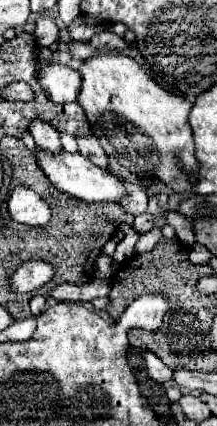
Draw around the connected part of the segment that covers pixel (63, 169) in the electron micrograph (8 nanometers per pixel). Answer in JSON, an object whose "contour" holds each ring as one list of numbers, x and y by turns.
{"contour":[[37,148,37,164,43,170,43,174,53,182,53,186,57,190,61,190,77,200,83,200,83,202,119,202,121,198,127,196,127,188,117,176,95,166,93,162,89,162,81,154,61,152,59,156,51,156,45,150]]}

